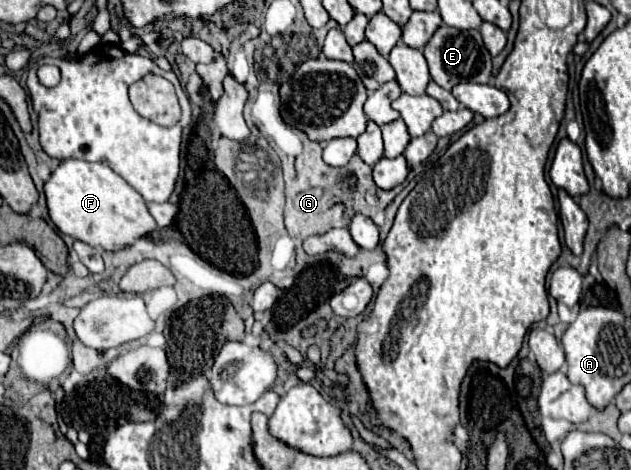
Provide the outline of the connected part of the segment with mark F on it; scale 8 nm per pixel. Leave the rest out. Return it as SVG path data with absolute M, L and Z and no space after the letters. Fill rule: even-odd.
M64 159L44 183L50 219L64 233L104 251L118 251L156 229L146 201L104 163Z

